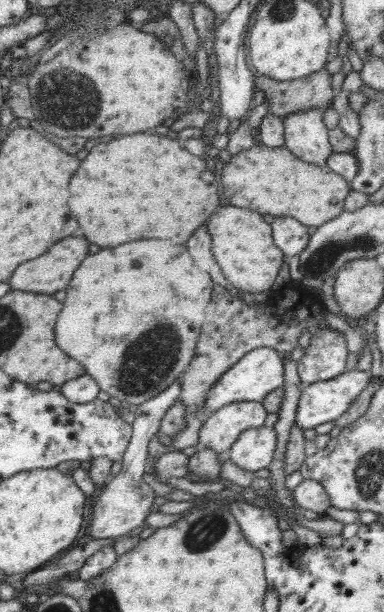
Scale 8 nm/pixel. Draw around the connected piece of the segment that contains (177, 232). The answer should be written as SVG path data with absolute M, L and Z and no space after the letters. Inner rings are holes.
M154 131L122 135L110 139L108 143L98 143L72 177L72 197L68 205L90 243L100 247L112 247L134 239L170 239L174 243L186 243L188 237L204 223L204 219L208 219L208 215L220 205L220 188L214 173L208 171L204 161L180 147L178 141L150 133Z

